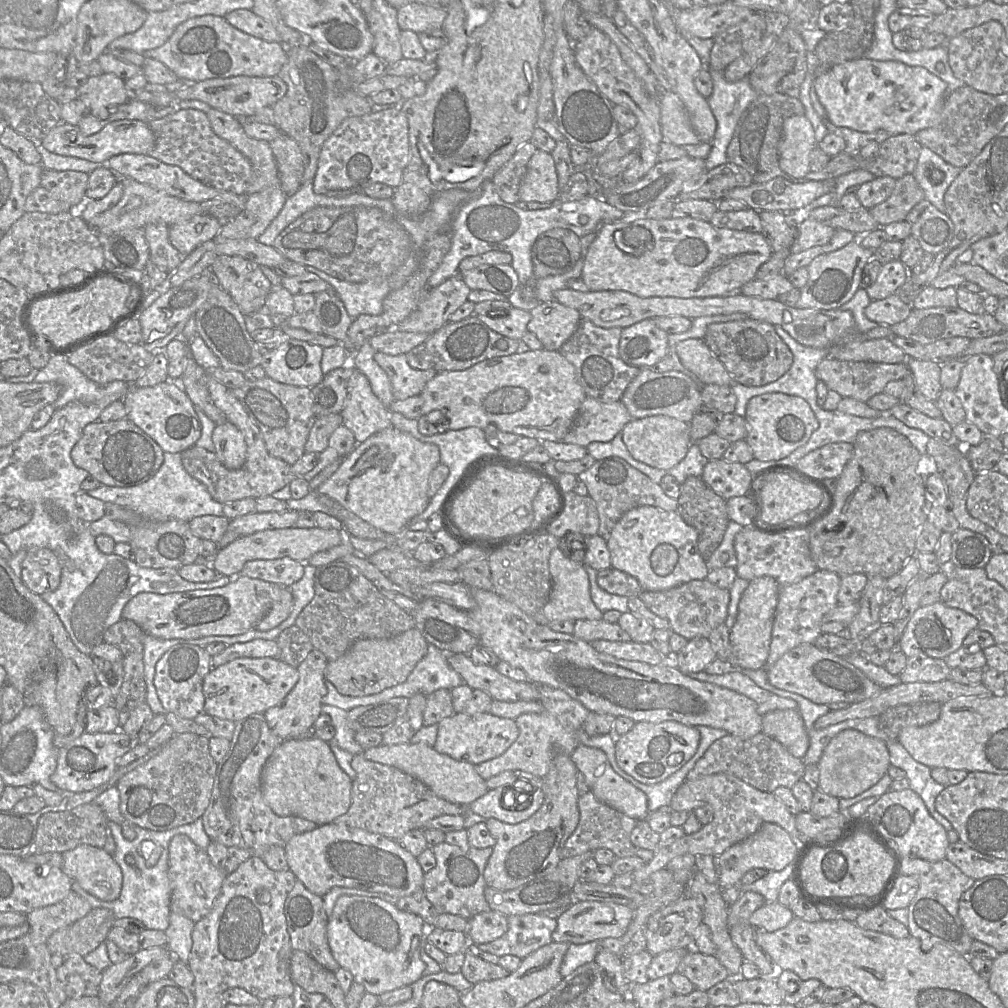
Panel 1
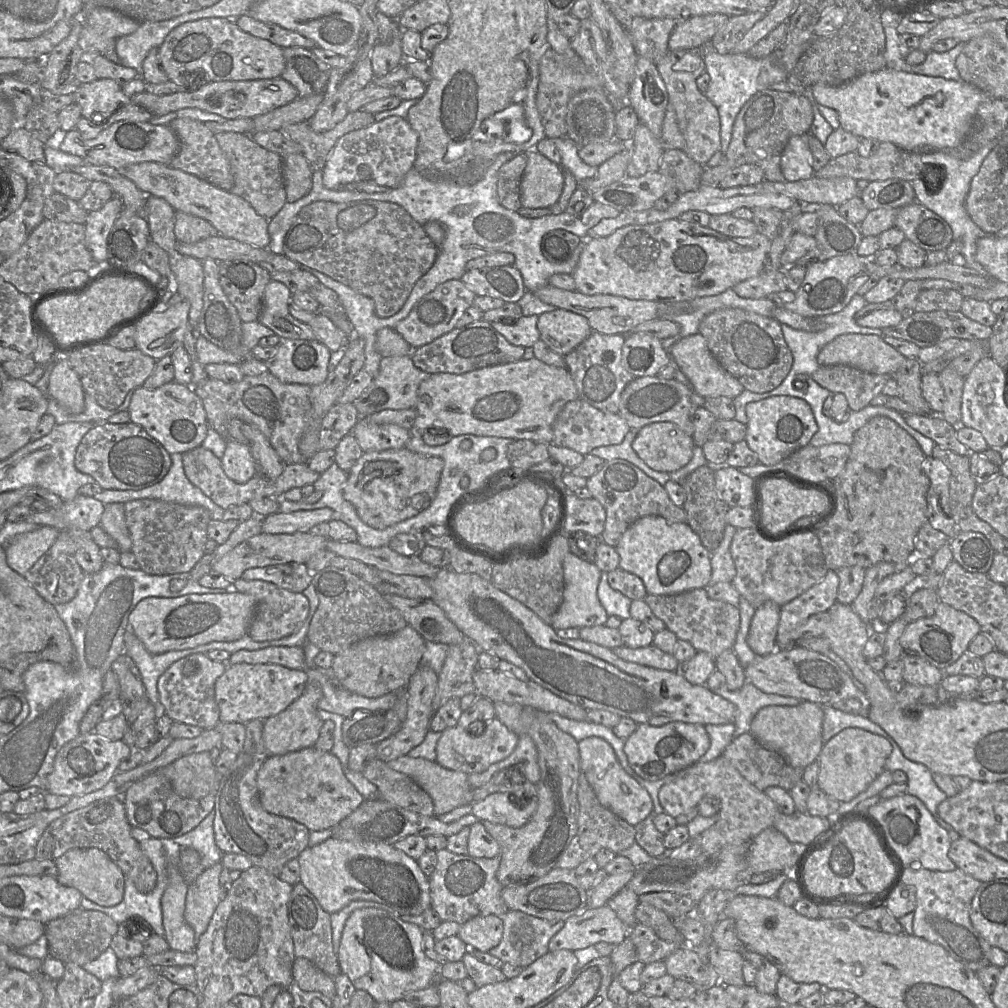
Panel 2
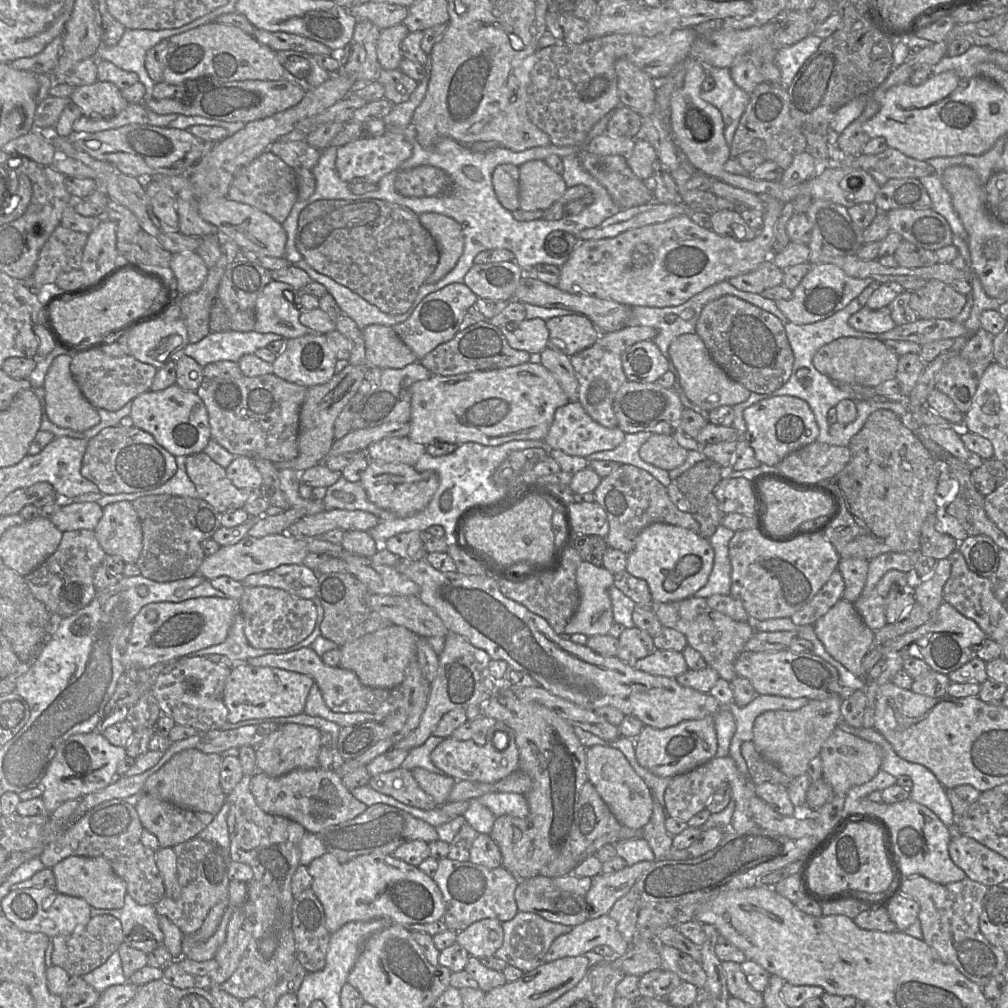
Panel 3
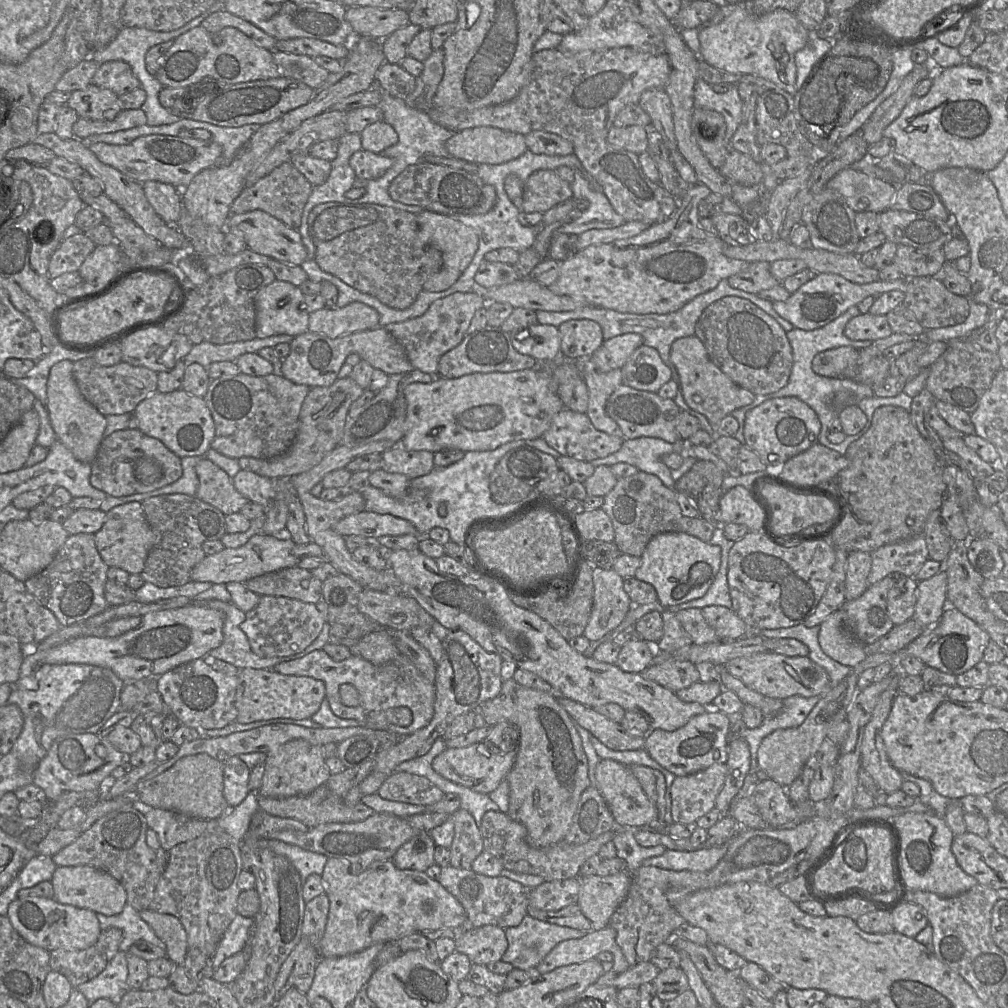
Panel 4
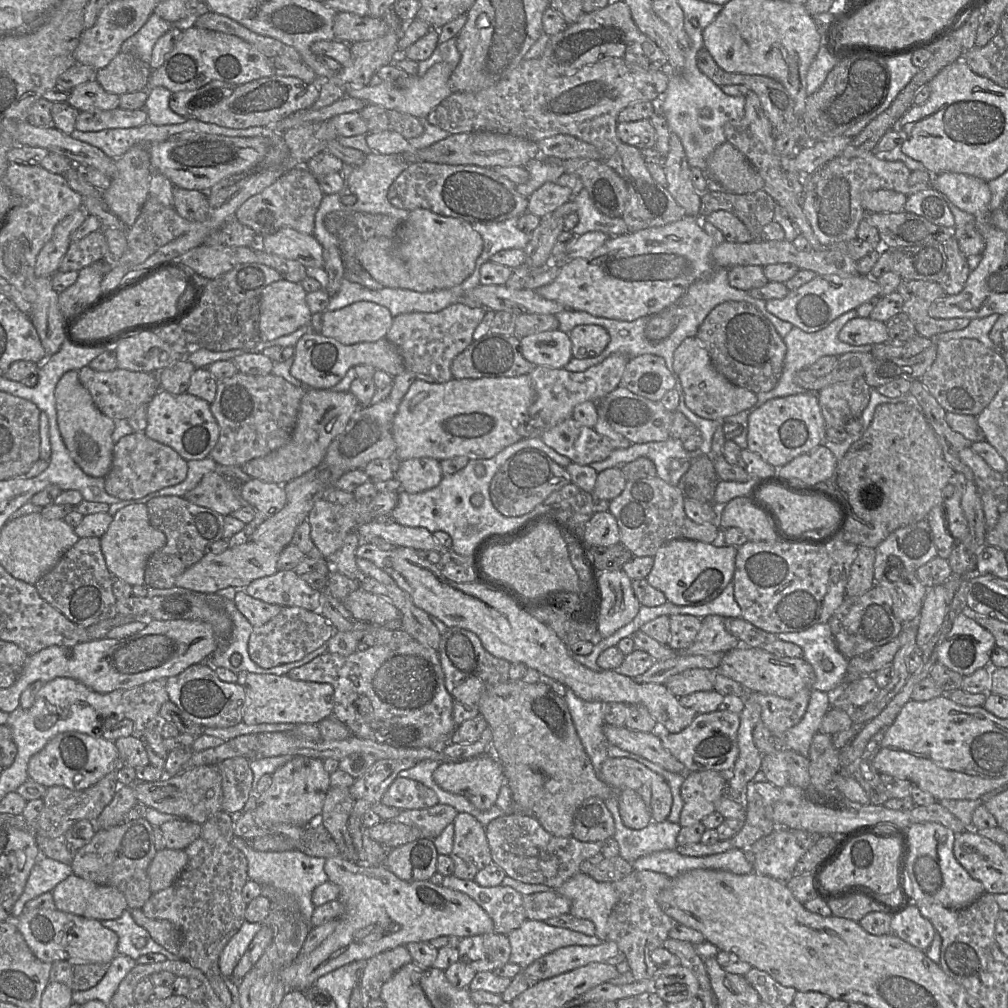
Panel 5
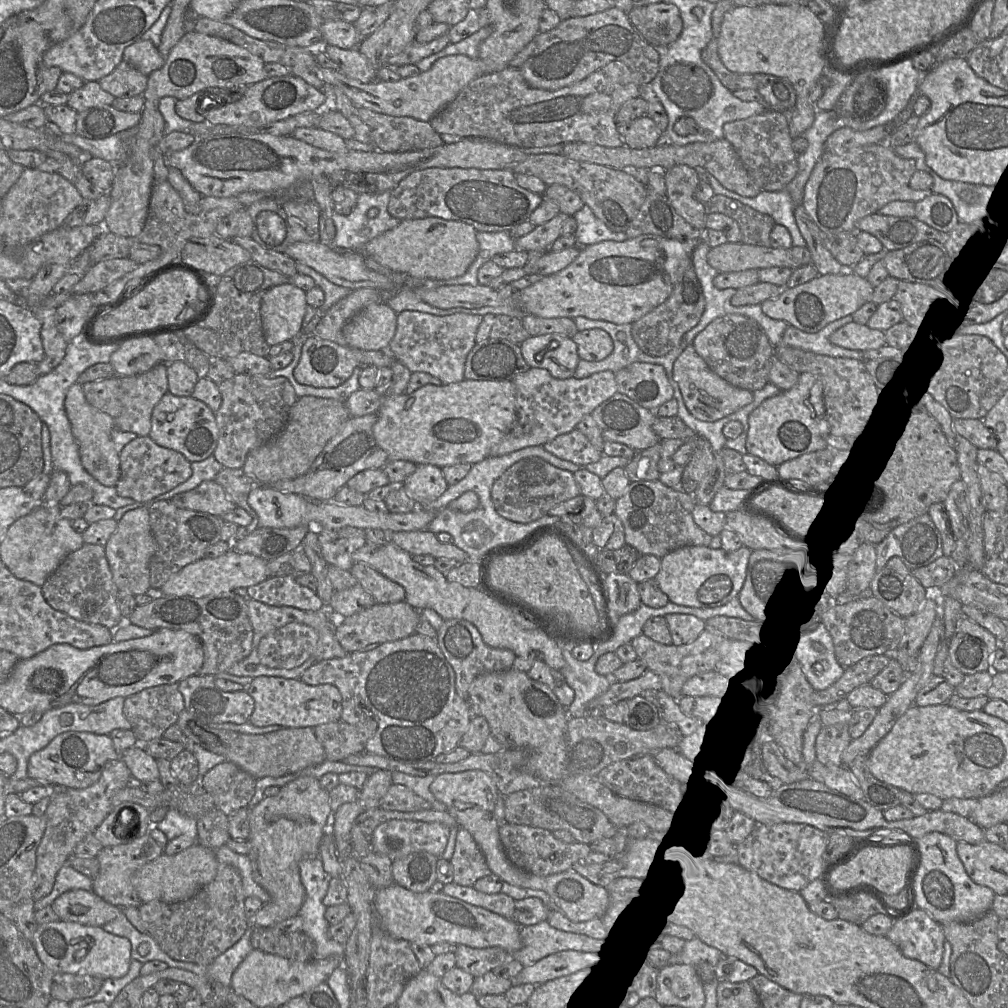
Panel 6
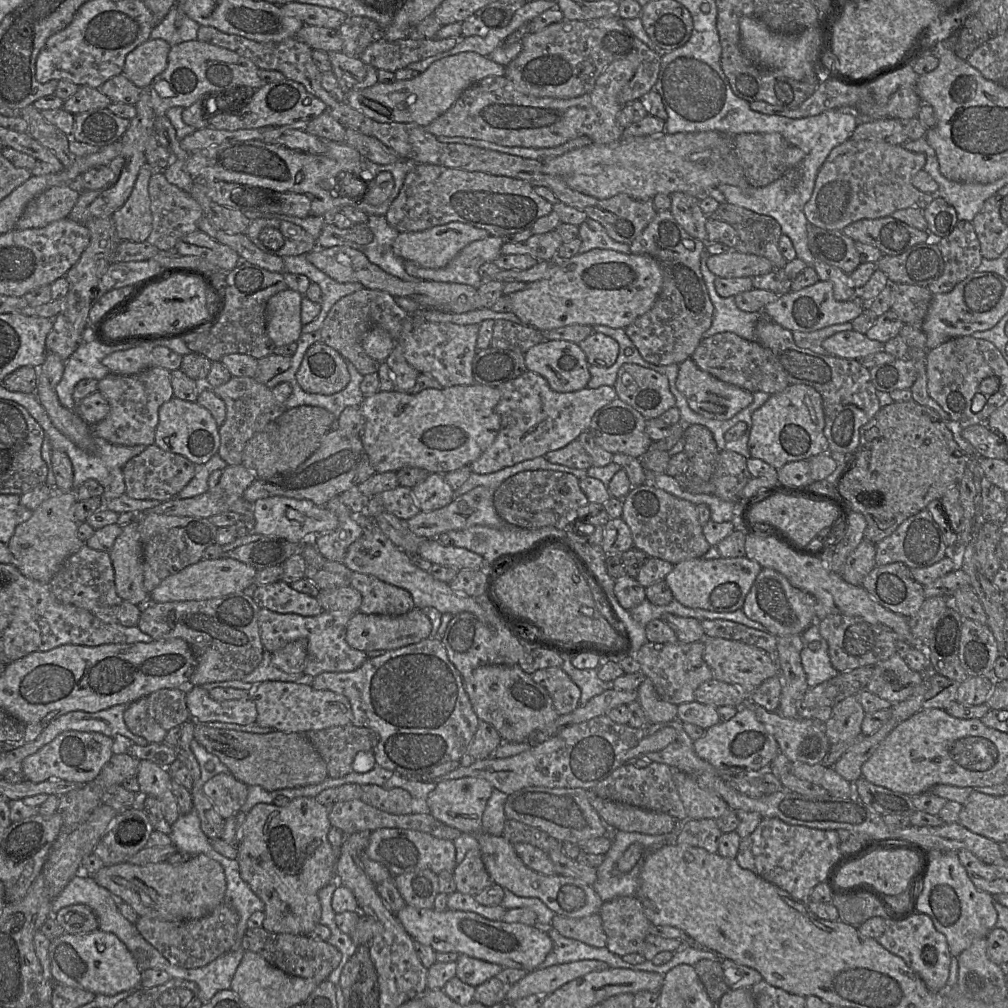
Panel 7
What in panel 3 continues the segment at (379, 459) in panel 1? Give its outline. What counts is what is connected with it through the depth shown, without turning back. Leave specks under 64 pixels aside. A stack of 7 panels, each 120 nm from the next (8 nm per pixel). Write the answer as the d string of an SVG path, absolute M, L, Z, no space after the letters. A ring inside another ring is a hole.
M370 460L360 483L369 500L376 506L398 517L408 517L422 511L429 504L439 486L439 476L433 470L417 472L414 466L408 464Z

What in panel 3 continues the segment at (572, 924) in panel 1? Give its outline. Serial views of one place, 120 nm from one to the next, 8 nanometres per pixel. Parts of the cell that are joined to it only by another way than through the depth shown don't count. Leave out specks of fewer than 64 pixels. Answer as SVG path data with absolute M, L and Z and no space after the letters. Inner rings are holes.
M608 914L588 919L574 926L567 934L558 936L543 957L543 963L564 957L581 956L596 946L609 946L615 957L623 956L628 944L617 929L617 923Z

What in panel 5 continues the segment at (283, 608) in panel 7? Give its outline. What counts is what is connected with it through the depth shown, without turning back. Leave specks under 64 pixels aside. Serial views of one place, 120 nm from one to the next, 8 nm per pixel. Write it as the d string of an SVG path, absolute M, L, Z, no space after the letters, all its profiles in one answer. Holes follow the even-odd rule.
M278 570L270 576L255 579L244 591L253 598L282 607L296 606L309 611L320 609L320 591L310 587L294 570Z

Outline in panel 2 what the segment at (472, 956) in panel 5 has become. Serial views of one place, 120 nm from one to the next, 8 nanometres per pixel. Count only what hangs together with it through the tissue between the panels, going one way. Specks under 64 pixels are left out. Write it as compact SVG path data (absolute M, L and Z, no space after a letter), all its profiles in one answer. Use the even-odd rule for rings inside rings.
M490 914L468 920L461 925L457 936L468 946L469 950L488 952L501 942L503 930L502 918Z

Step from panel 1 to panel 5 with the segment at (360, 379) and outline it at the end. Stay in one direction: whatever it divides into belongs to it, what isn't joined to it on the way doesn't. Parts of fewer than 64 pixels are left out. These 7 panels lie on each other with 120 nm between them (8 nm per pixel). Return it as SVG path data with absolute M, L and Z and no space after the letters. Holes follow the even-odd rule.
M422 457L400 461L394 479L400 482L401 490L415 494L436 487L442 477L440 461Z

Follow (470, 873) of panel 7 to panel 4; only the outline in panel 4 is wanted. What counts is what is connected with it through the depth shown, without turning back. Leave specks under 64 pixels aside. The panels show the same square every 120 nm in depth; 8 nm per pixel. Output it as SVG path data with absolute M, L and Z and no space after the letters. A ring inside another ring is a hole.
M458 809L451 819L454 822L454 839L450 847L450 865L458 869L472 869L474 860L484 851L483 838L474 817Z

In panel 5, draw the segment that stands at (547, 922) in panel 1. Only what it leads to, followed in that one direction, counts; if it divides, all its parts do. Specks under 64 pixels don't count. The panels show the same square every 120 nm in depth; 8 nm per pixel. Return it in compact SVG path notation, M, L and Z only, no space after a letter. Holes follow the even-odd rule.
M526 919L522 925L507 934L511 954L509 963L522 969L556 949L571 946L596 946L602 940L567 928L555 927L544 921Z

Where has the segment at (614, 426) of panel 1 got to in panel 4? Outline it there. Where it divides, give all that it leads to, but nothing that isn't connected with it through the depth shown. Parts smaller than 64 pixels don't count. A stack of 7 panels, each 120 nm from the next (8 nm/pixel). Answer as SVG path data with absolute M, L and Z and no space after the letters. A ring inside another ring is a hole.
M567 408L558 412L542 438L561 455L591 462L617 452L623 438L597 430L586 413Z

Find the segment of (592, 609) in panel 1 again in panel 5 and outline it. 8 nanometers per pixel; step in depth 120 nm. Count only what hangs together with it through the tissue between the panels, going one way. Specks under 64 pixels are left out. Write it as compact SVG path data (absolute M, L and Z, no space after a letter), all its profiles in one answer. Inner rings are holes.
M622 569L600 572L602 605L597 629L599 638L606 638L628 624L641 604L633 592L631 579Z

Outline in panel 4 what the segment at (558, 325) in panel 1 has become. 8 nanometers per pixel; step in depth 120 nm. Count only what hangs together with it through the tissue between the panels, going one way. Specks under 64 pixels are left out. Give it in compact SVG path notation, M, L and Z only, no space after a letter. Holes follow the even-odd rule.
M589 319L565 321L558 331L561 353L574 361L589 359L604 342L600 325Z

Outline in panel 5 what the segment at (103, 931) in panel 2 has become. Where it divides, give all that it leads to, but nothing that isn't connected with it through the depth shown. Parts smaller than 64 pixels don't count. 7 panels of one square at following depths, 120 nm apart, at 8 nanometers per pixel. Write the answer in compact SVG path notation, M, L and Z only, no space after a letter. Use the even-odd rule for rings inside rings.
M68 961L51 963L50 982L59 982L73 992L96 986L105 976L109 964L74 964Z

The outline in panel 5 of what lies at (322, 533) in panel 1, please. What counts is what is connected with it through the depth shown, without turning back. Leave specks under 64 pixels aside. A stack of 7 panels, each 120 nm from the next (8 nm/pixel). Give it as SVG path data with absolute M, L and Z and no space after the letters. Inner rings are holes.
M250 540L245 544L228 547L220 554L205 554L197 563L177 577L175 586L207 594L214 594L227 587L244 589L253 580L270 576L278 571L280 552Z

